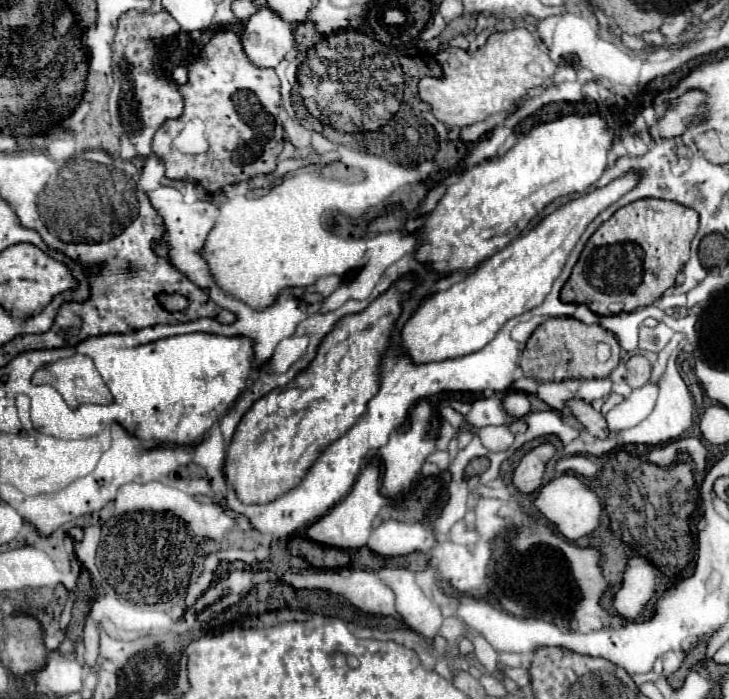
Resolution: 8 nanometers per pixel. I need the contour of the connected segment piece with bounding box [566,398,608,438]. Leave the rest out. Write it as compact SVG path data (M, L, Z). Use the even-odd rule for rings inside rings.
M572 398L566 400L566 408L570 410L570 414L574 414L578 418L578 422L596 438L606 438L608 436L608 428L606 428L606 420L604 416L592 408L590 402L584 402L582 398Z

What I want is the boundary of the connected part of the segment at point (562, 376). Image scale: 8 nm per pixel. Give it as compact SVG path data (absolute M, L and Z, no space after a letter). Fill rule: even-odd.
M548 318L544 324L540 324L532 336L528 338L520 366L524 376L536 378L536 380L566 380L566 378L606 378L620 360L620 344L598 324L584 324L576 318ZM606 342L612 348L612 354L606 362L598 362L596 358L596 344Z

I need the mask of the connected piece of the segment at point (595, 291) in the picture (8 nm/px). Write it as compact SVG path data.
M636 200L616 210L590 236L560 298L572 304L586 304L594 314L602 316L616 314L612 310L614 304L622 304L622 312L648 306L674 286L676 274L688 260L696 230L698 214L692 208L670 200Z

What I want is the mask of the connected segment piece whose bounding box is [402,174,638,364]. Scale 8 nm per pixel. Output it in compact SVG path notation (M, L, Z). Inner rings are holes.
M626 174L604 188L596 188L594 192L564 204L546 216L534 230L518 236L506 248L478 264L476 272L464 282L430 296L402 328L402 346L410 352L410 356L414 356L414 360L418 360L418 364L466 356L484 348L510 318L542 304L586 226L604 208L634 188L636 180L638 178L634 174Z

